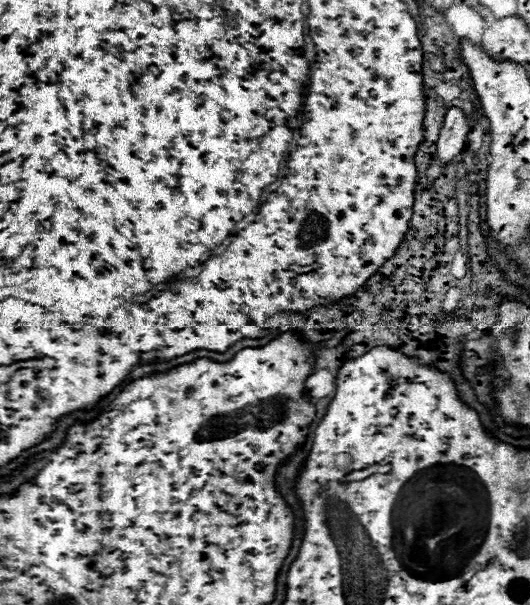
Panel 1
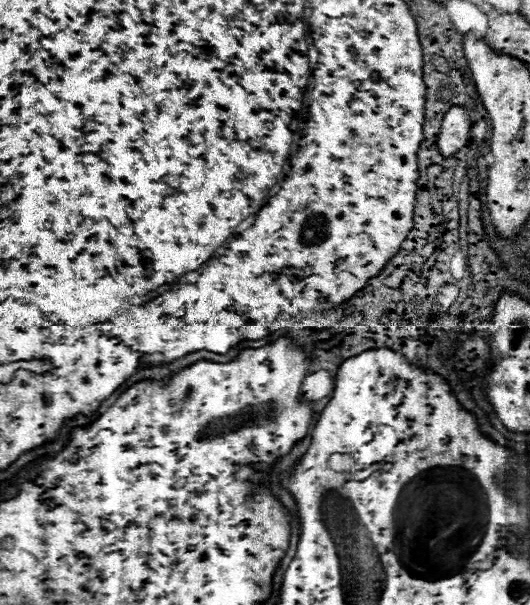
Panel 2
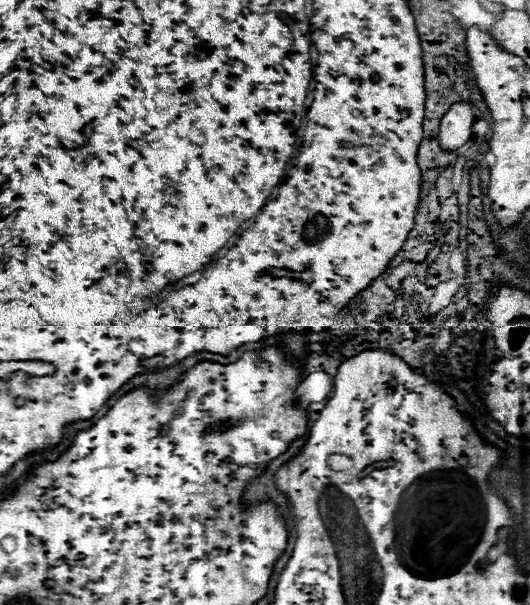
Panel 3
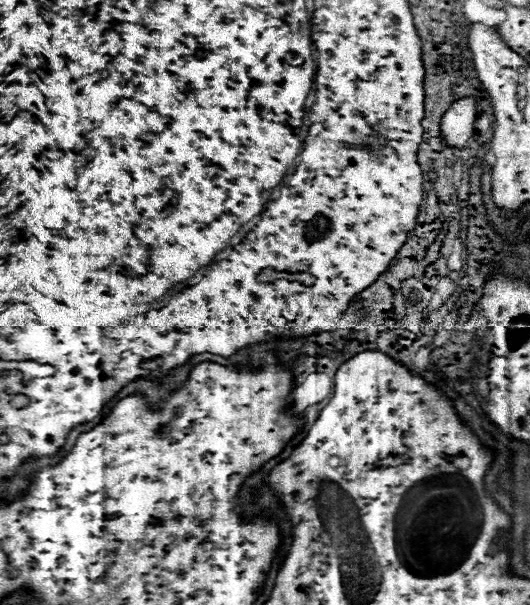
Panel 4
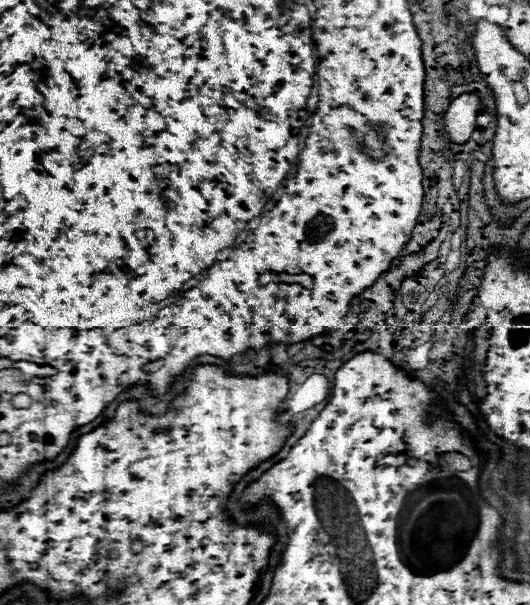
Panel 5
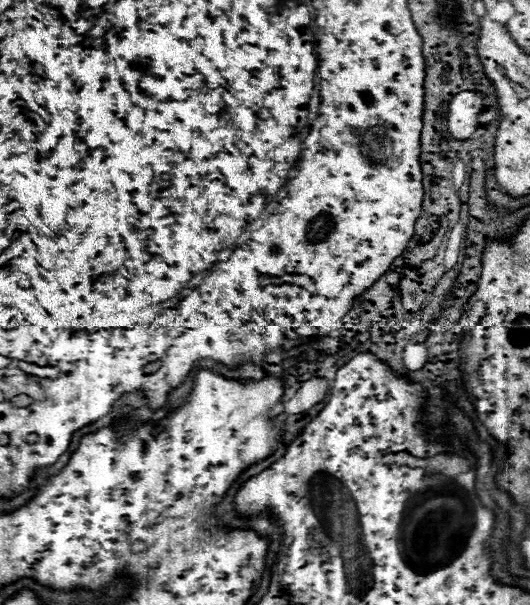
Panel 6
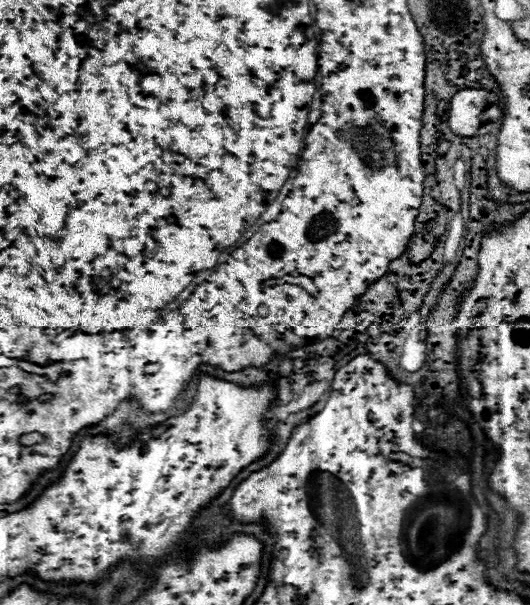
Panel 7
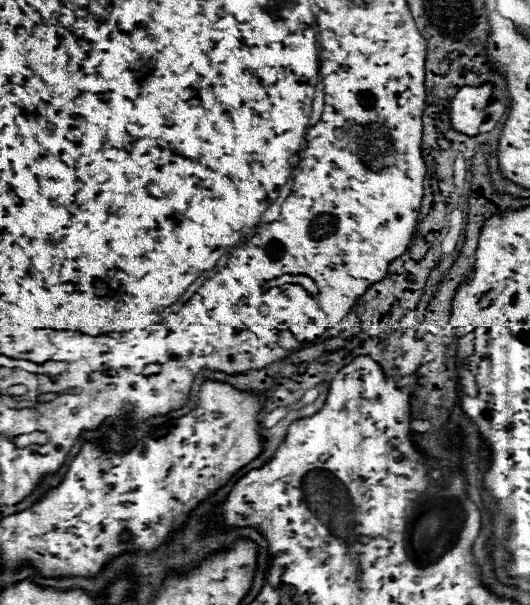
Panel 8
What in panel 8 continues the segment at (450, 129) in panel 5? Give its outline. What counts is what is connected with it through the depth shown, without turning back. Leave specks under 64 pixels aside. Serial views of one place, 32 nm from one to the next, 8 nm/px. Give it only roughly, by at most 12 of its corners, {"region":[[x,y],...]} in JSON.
{"region":[[464,86],[450,106],[450,124],[476,136],[492,86]]}

